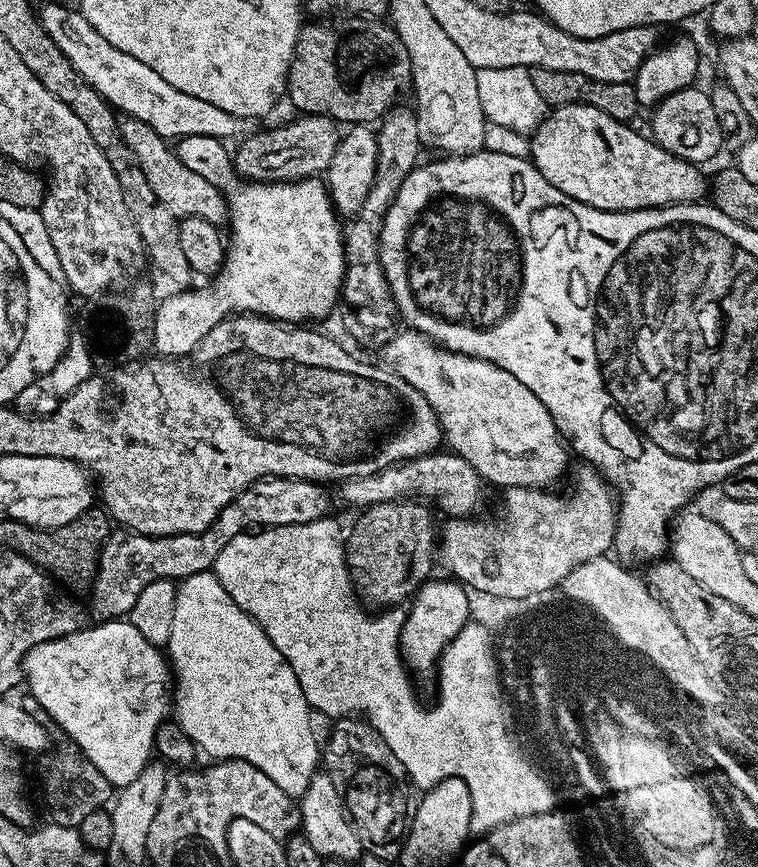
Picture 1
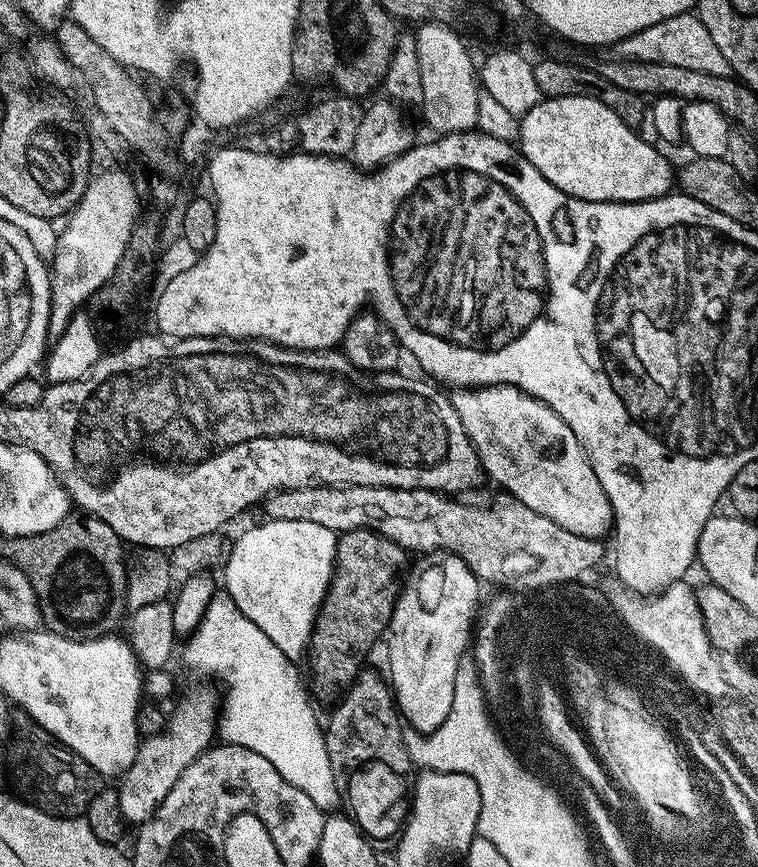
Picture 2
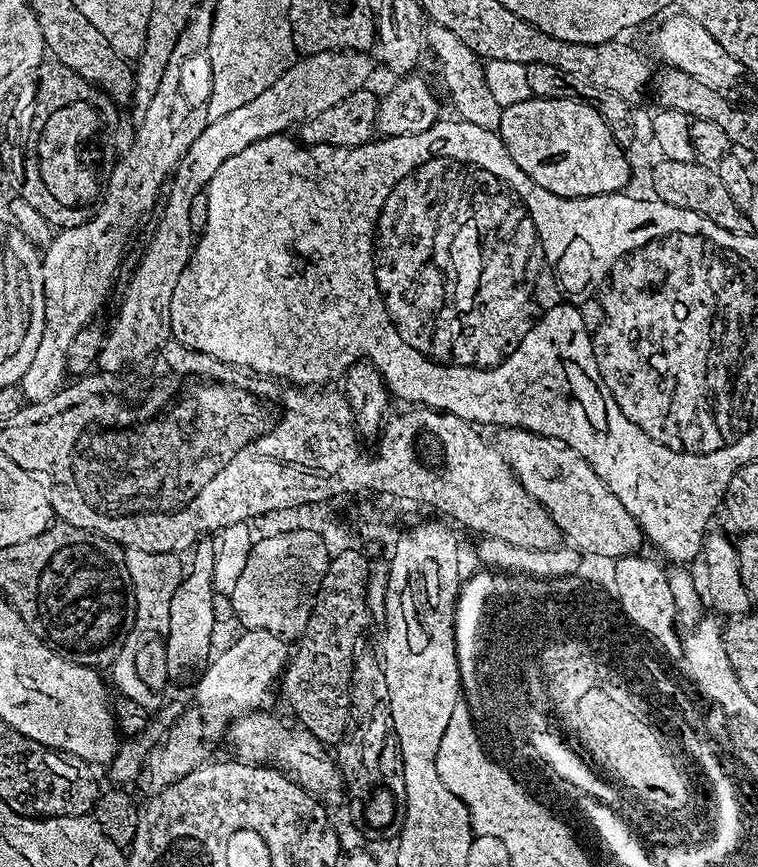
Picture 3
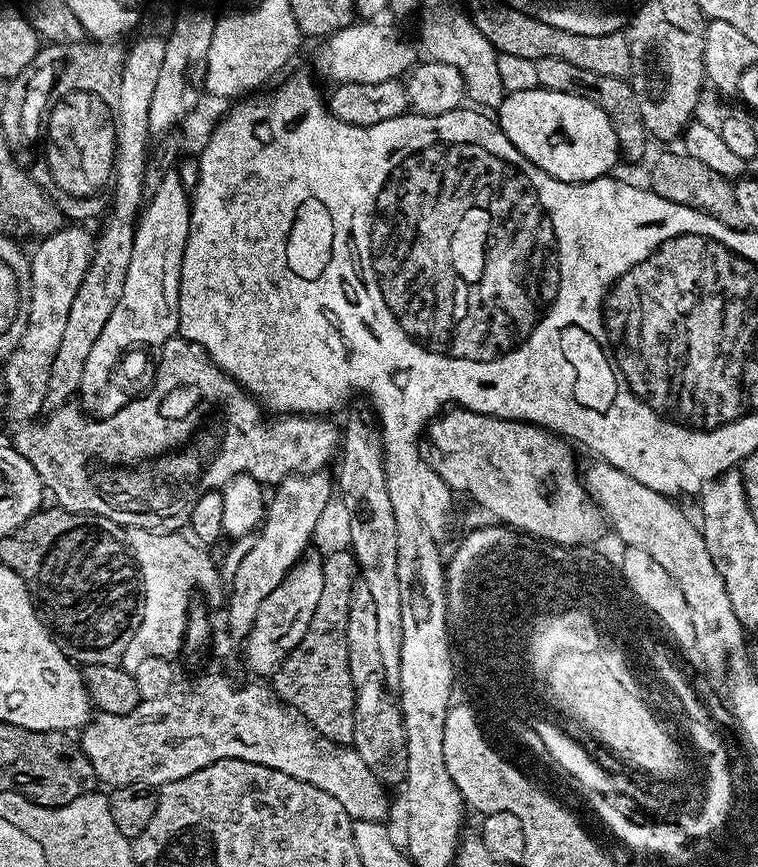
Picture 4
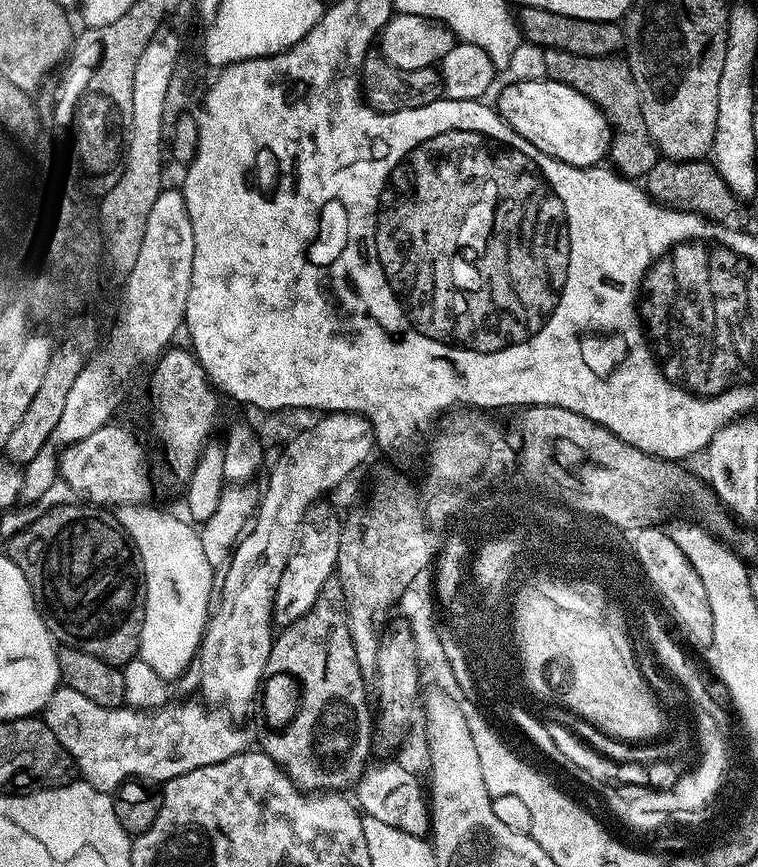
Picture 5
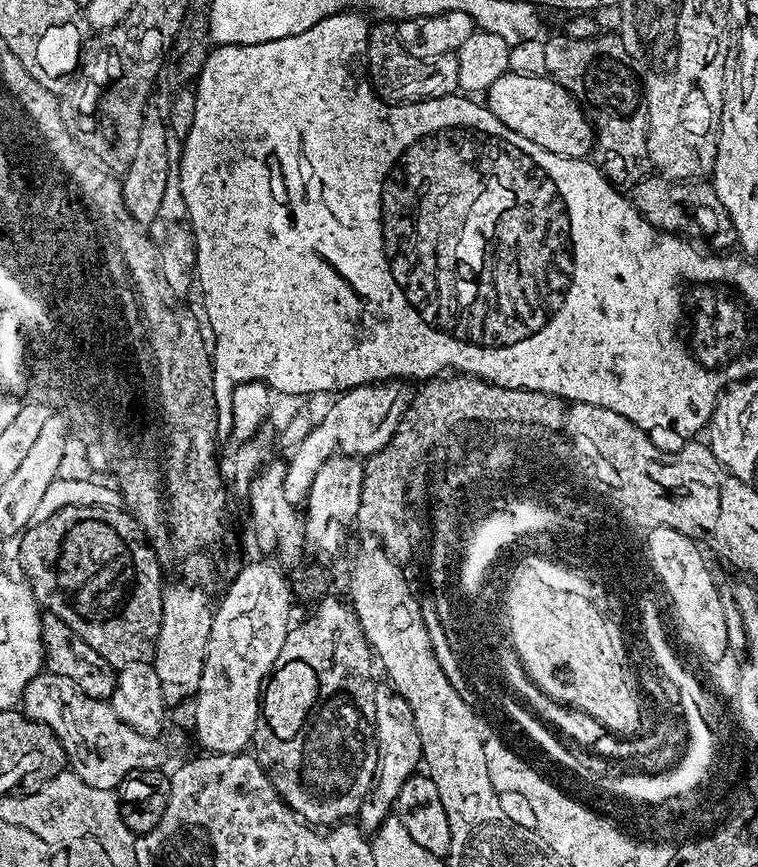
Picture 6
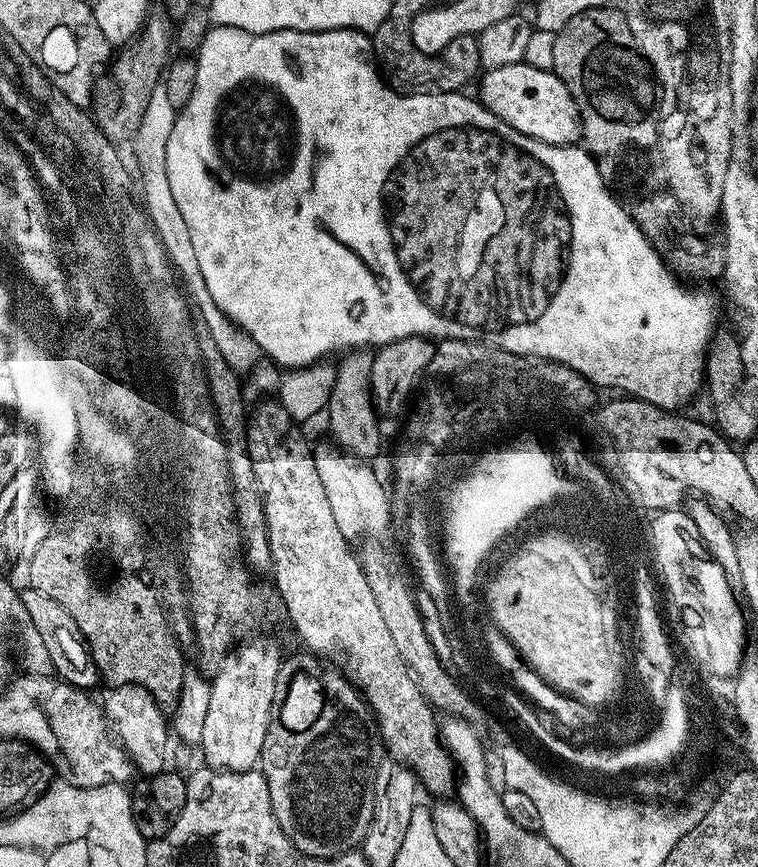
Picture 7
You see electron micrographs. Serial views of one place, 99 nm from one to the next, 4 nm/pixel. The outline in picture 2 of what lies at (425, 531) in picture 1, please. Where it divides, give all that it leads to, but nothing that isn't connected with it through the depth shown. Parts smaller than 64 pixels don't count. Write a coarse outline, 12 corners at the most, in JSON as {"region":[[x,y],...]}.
{"region":[[343,533],[312,631],[312,684],[335,701],[402,595],[409,553]]}

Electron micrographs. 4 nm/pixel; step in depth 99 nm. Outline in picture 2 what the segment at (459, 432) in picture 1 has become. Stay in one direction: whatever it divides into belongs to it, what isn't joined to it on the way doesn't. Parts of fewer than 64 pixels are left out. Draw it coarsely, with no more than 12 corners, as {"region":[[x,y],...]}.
{"region":[[509,384],[450,399],[483,471],[580,537],[611,497],[554,410]]}

